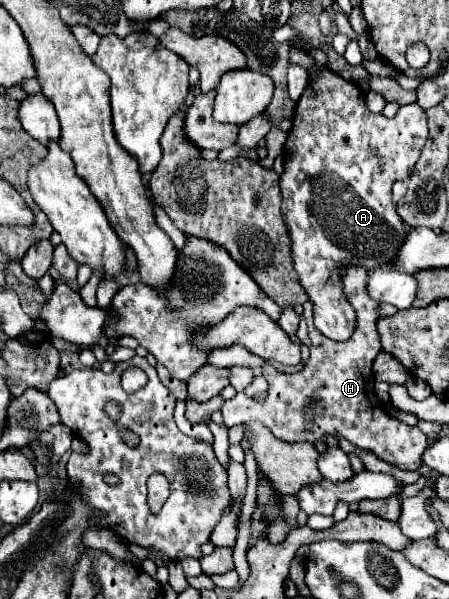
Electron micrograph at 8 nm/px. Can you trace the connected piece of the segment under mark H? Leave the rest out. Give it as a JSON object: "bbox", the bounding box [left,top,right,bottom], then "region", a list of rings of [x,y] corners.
{"bbox":[221,265,427,471],"region":[[[347,265],[341,271],[343,293],[357,313],[357,327],[353,335],[345,343],[327,339],[313,327],[313,303],[303,303],[303,317],[309,323],[311,339],[307,363],[297,373],[263,371],[263,377],[269,383],[267,397],[263,401],[253,401],[245,393],[237,393],[231,401],[225,401],[221,413],[227,427],[259,421],[277,439],[287,443],[313,443],[329,433],[335,437],[345,437],[357,449],[375,453],[381,461],[387,461],[401,471],[419,469],[421,455],[427,449],[427,437],[419,431],[419,427],[405,425],[391,417],[373,393],[373,361],[381,351],[381,341],[377,333],[377,303],[367,299],[365,291],[367,277],[367,269],[357,265]]]}

